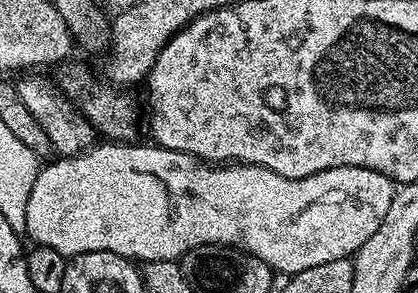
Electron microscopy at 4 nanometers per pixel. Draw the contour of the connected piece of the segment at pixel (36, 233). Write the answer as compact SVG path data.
M97 142L85 152L77 156L60 156L53 159L53 164L45 163L40 173L36 175L34 190L30 190L30 202L26 202L26 226L24 232L36 246L50 246L50 250L58 250L65 258L81 256L87 252L109 252L118 254L133 262L149 260L179 261L186 253L207 244L225 244L227 248L240 248L251 256L262 258L272 267L273 273L291 274L310 270L310 266L322 266L322 262L338 262L355 256L356 251L363 246L378 230L382 218L386 218L386 210L390 210L390 202L394 198L397 185L378 170L359 168L358 166L338 166L330 170L322 170L318 174L310 174L306 178L282 178L282 174L274 174L274 170L266 170L257 164L238 164L229 162L217 166L211 162L197 160L195 156L161 148L155 143L140 144L141 142Z

